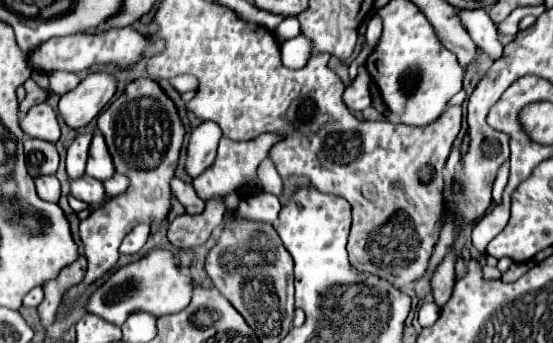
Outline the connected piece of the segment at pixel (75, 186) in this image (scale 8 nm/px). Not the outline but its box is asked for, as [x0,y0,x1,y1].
[70,177,106,205]

